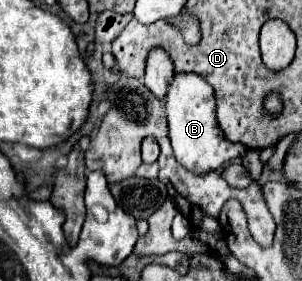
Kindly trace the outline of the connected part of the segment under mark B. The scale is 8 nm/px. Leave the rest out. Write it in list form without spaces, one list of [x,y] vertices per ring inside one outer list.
[[[175,73],[173,83],[169,85],[169,93],[165,97],[165,111],[169,117],[169,139],[175,153],[175,159],[183,163],[195,175],[205,175],[221,169],[227,161],[245,157],[247,149],[239,143],[231,143],[219,131],[219,123],[215,117],[215,97],[209,83],[205,83],[195,73]]]

